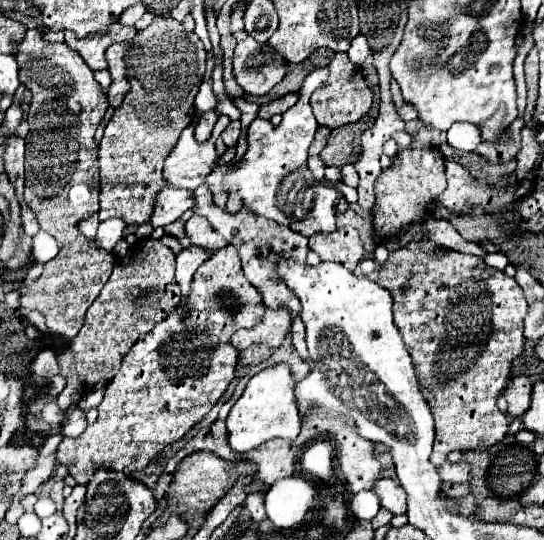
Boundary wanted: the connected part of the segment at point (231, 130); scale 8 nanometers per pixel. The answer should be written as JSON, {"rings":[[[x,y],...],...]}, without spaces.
{"rings":[[[230,121],[230,125],[222,133],[222,139],[224,139],[226,147],[236,147],[238,137],[240,137],[240,121]]]}

